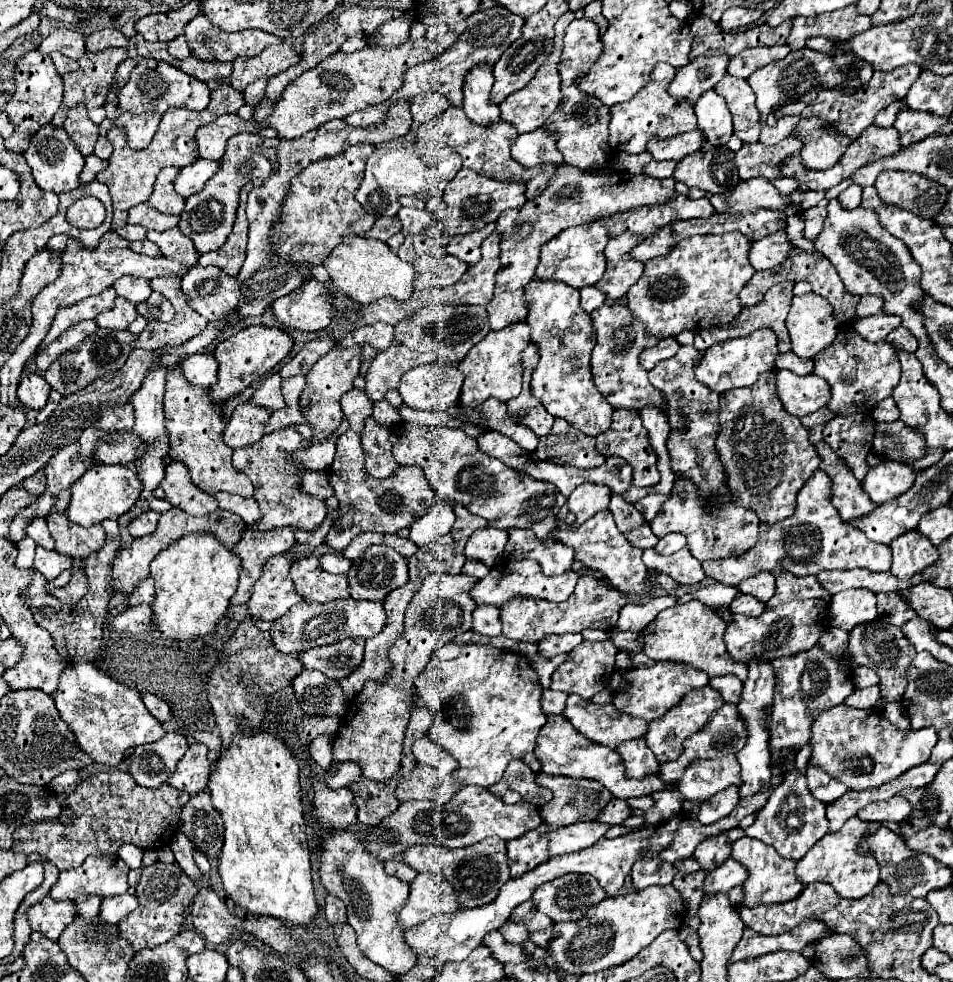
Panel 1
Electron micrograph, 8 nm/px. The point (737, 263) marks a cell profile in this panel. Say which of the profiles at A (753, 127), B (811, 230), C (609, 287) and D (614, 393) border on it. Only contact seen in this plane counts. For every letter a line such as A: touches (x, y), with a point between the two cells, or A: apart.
A: apart
B: apart
C: touches (637, 280)
D: touches (640, 320)

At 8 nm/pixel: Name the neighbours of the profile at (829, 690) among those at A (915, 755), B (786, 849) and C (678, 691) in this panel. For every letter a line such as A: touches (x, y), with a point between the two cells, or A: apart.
A: touches (818, 717)
B: touches (786, 749)
C: apart

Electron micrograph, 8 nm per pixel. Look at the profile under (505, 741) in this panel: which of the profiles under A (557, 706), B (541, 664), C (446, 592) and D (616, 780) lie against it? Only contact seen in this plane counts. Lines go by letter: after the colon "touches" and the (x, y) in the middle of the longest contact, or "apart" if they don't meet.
A: touches (541, 702)
B: touches (536, 672)
C: touches (414, 682)
D: touches (539, 732)

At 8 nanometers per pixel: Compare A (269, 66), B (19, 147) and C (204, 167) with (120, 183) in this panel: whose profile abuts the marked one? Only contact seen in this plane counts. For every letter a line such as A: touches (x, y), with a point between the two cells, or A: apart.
A: touches (234, 87)
B: apart
C: touches (190, 163)

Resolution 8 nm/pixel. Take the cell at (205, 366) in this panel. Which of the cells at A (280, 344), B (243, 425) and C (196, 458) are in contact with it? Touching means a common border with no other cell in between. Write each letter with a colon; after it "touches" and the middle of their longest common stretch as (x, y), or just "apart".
A: touches (217, 370)
B: apart
C: touches (190, 381)

